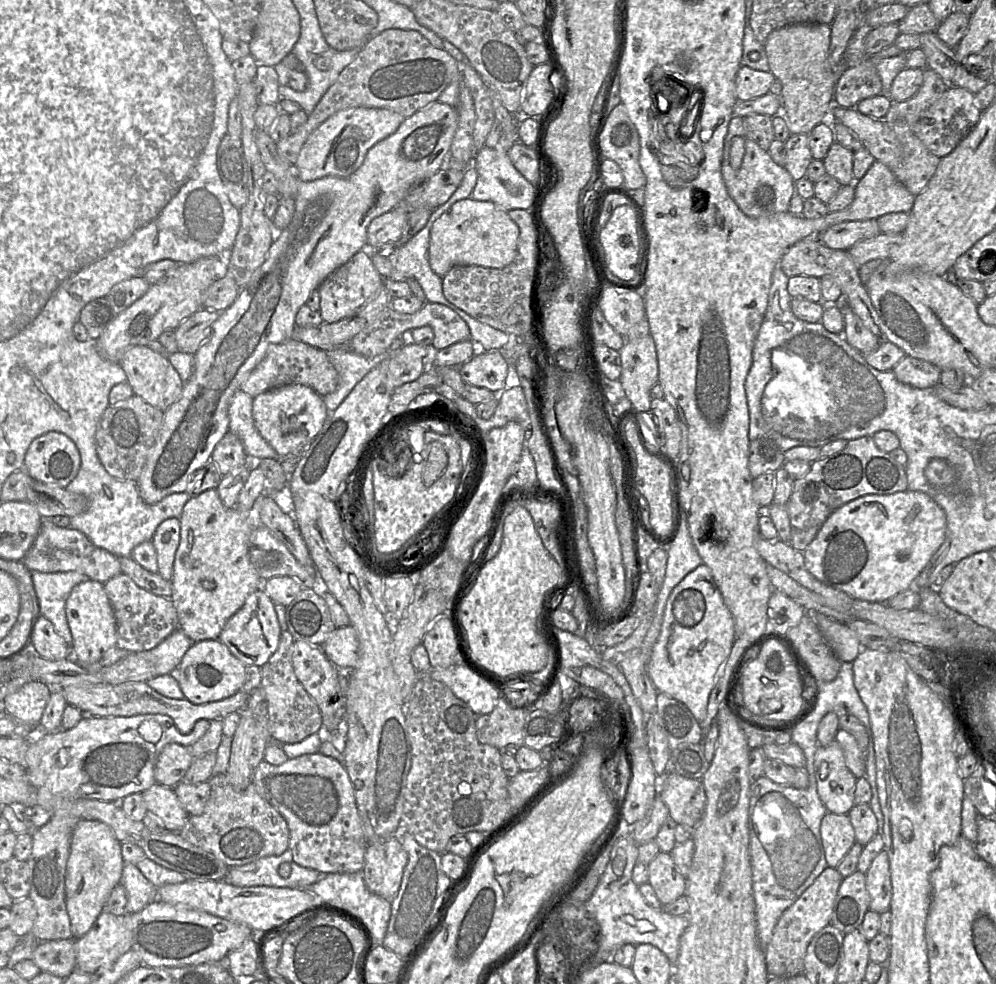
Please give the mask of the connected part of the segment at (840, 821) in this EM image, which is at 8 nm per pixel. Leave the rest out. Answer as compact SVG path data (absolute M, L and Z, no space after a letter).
M827 812L820 824L820 835L829 867L836 868L856 843L855 831L848 814Z

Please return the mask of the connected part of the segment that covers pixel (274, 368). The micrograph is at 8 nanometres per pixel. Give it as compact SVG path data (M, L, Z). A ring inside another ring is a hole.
M289 339L268 347L264 358L241 384L240 389L254 398L268 390L291 384L308 386L323 397L337 389L339 376L326 351L296 339Z

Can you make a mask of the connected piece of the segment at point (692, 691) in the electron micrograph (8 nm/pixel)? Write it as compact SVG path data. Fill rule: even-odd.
M702 563L674 587L667 600L660 634L648 662L648 675L658 692L682 702L700 723L706 718L710 693L722 673L735 640L734 618L723 601L711 569Z

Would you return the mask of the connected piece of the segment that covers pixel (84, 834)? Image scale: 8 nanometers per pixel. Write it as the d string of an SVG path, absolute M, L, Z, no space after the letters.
M83 819L77 823L70 841L65 874L66 909L72 938L85 935L103 912L110 893L121 882L124 864L121 842L109 825L98 820Z

